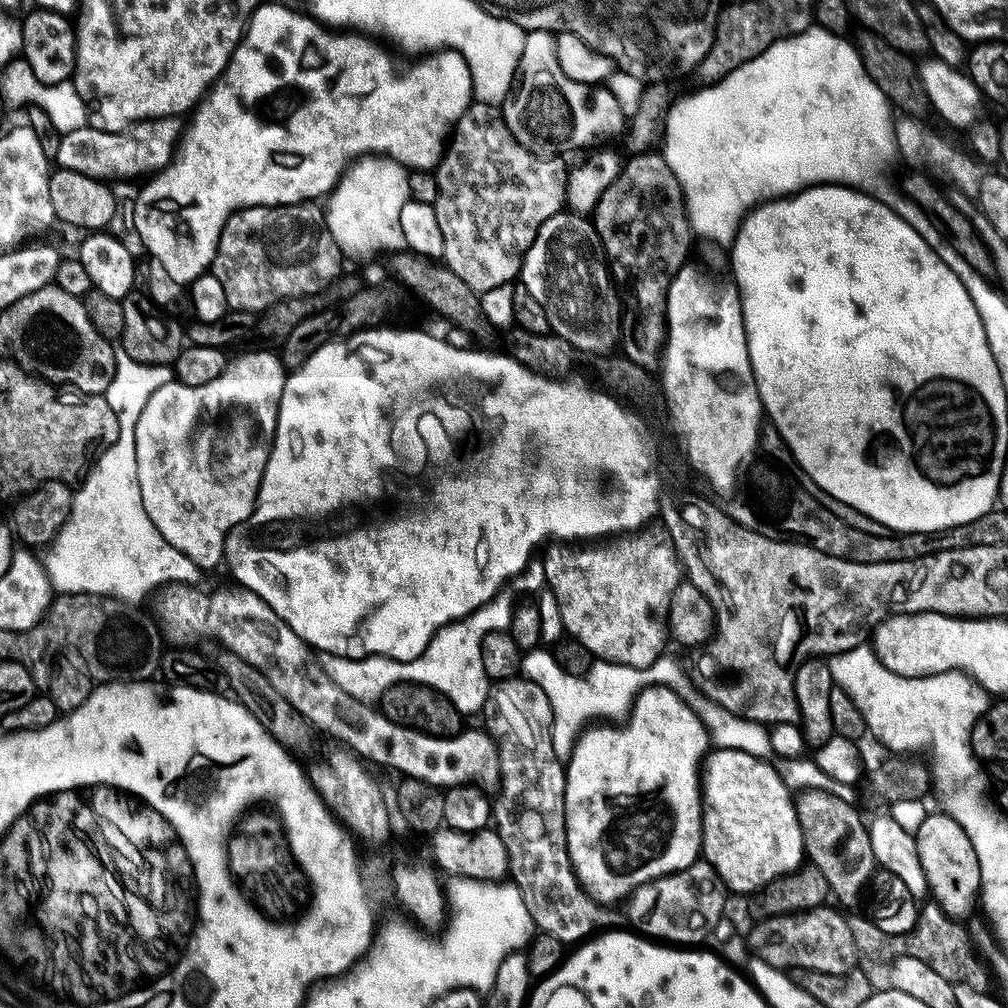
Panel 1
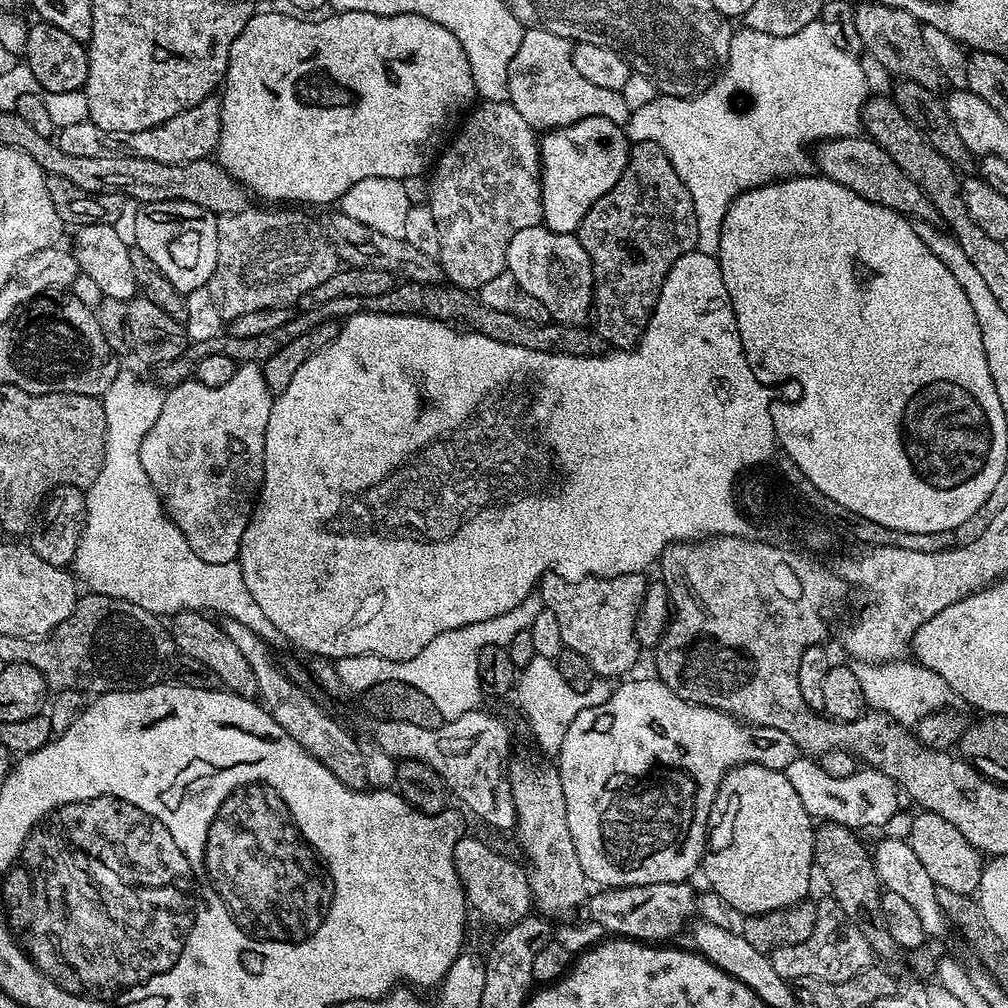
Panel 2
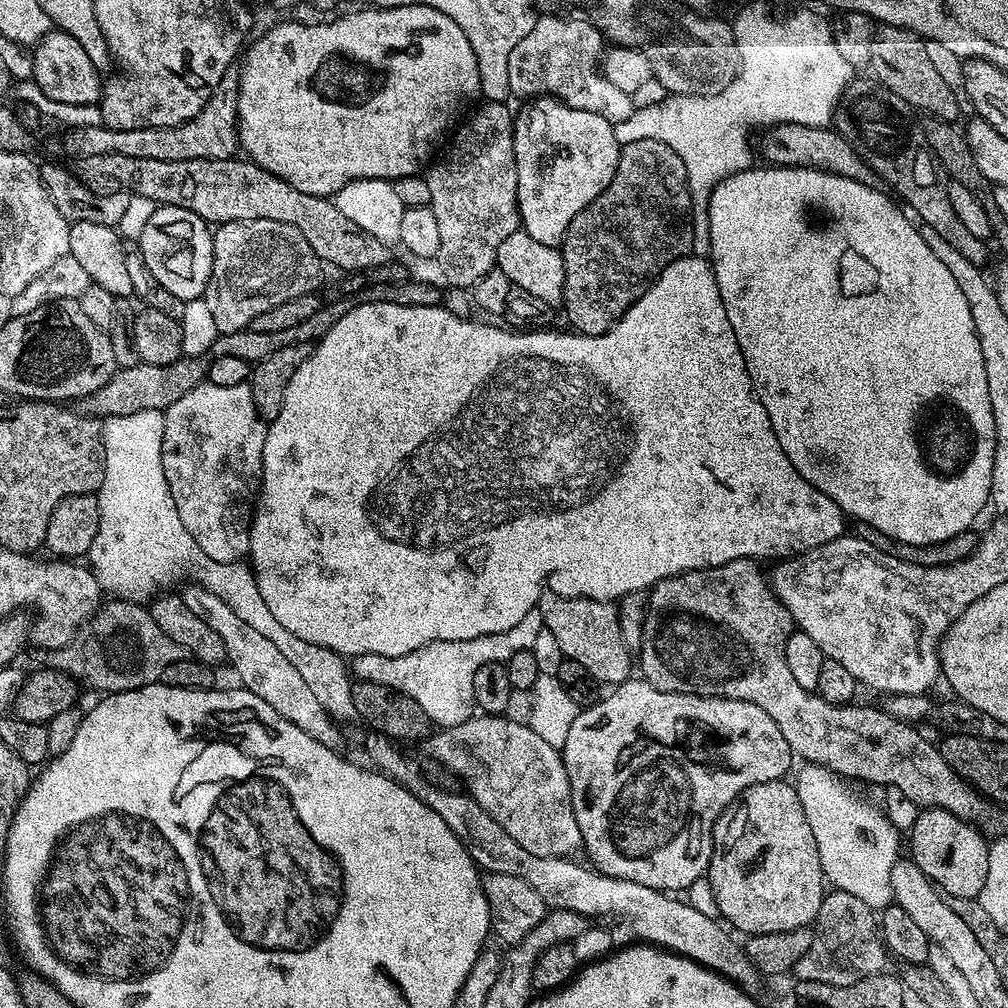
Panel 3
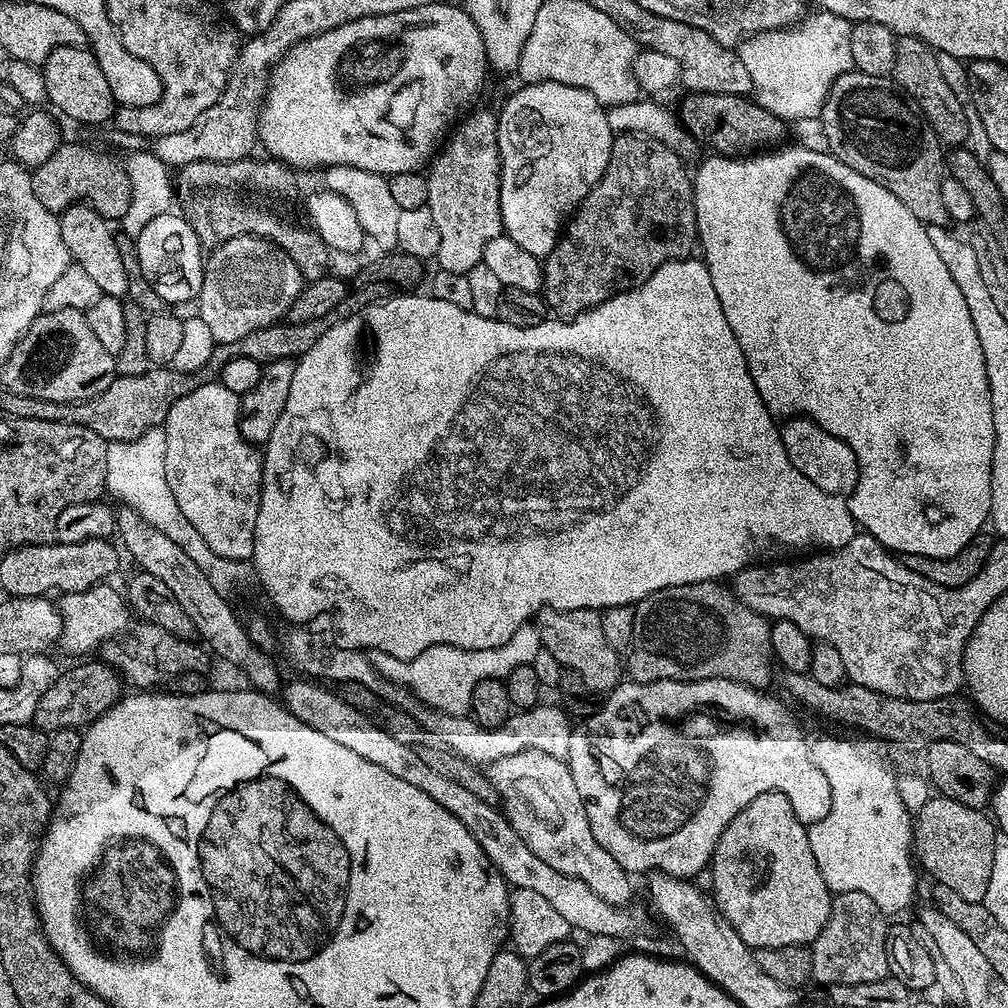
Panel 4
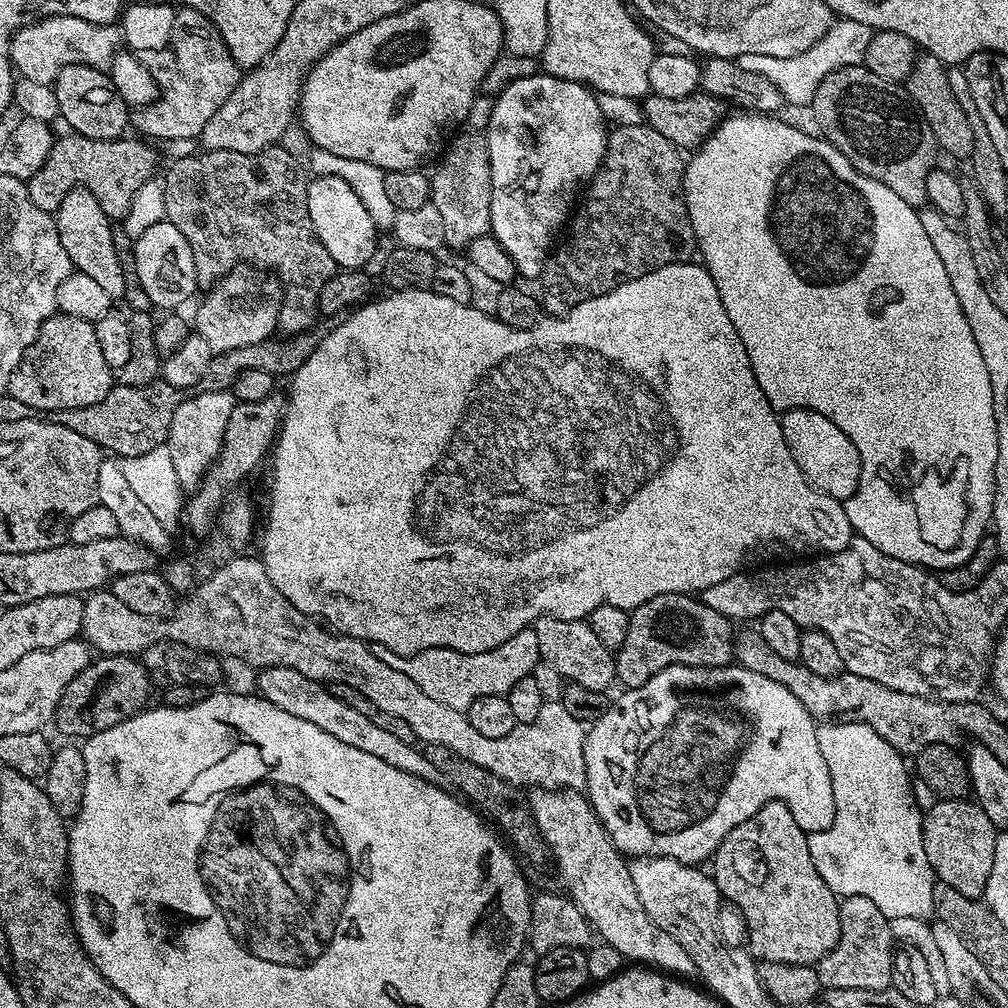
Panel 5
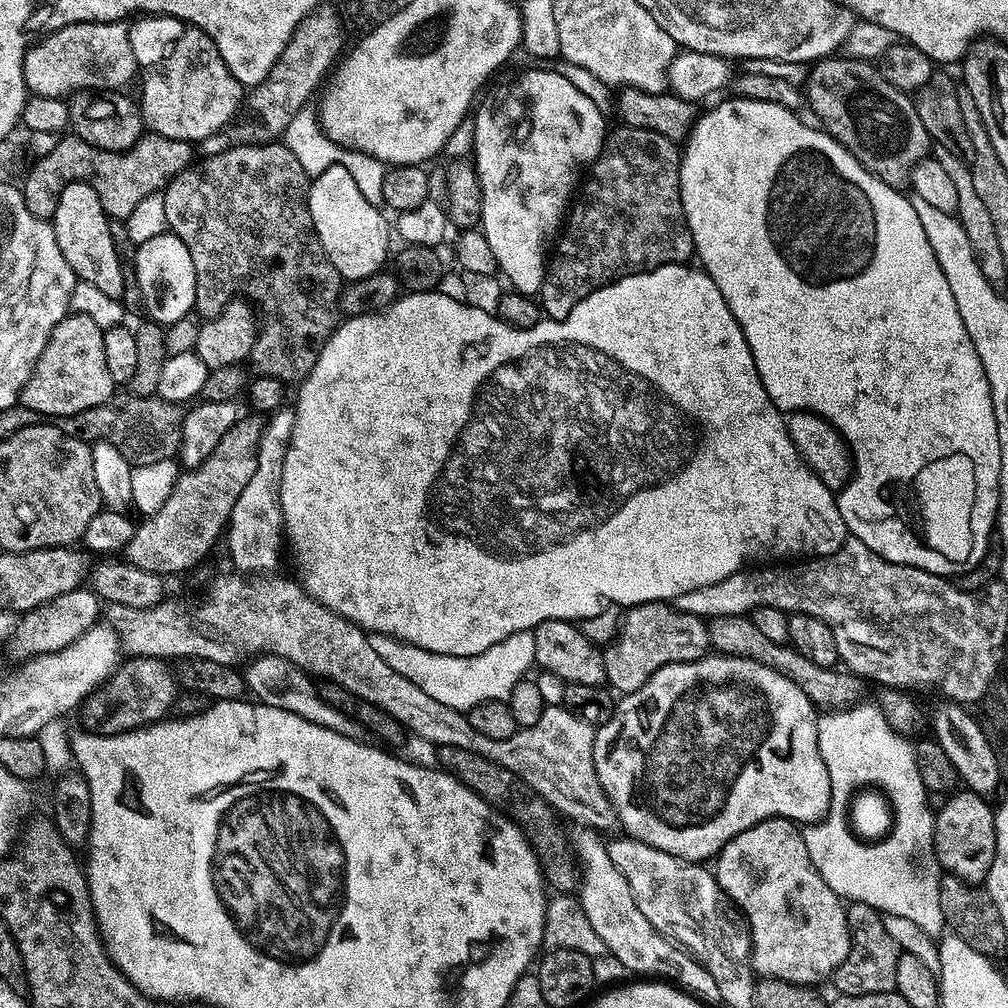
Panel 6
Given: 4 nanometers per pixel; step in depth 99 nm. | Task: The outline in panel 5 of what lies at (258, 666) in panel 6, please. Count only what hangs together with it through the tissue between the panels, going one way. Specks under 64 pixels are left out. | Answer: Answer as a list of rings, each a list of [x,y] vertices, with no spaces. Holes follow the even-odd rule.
[[[274,666],[263,669],[256,680],[259,695],[269,700],[278,710],[286,710],[286,714],[294,714],[294,718],[303,718],[306,722],[314,722],[318,730],[326,730],[326,734],[334,734],[338,742],[346,742],[346,746],[355,746],[365,754],[374,754],[374,758],[382,758],[390,766],[398,770],[406,770],[406,774],[416,776],[419,780],[428,780],[432,784],[444,784],[442,774],[434,770],[433,764],[426,759],[423,751],[416,744],[401,742],[390,730],[378,730],[375,722],[370,722],[366,714],[354,710],[354,706],[346,706],[346,702],[334,698],[330,690],[319,680],[306,678],[306,674],[298,674],[298,670],[286,666]]]

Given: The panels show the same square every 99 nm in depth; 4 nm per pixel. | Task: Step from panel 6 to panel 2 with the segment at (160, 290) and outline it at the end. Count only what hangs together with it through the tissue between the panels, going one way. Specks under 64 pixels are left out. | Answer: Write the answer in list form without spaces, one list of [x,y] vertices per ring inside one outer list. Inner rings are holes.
[[[181,200],[142,204],[134,222],[135,247],[181,294],[193,292],[207,285],[218,262],[217,219],[217,213]]]

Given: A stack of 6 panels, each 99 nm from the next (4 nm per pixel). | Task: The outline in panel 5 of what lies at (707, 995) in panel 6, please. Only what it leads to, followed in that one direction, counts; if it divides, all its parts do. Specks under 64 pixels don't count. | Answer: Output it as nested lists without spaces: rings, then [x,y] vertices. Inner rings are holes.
[[[539,786],[533,787],[529,792],[532,793],[527,793],[526,803],[532,812],[536,829],[546,842],[551,863],[556,863],[556,868],[568,887],[567,895],[580,907],[580,913],[592,925],[595,935],[603,943],[614,946],[614,950],[618,950],[618,954],[622,954],[625,961],[635,962],[640,966],[651,966],[680,978],[693,975],[696,967],[687,950],[674,938],[670,938],[666,930],[659,928],[650,918],[650,914],[646,914],[646,910],[642,910],[642,902],[638,902],[638,890],[634,890],[634,878],[630,878],[629,861],[612,845],[612,839],[608,837],[607,830],[596,817],[596,811],[588,803],[587,797],[578,790],[557,790]]]

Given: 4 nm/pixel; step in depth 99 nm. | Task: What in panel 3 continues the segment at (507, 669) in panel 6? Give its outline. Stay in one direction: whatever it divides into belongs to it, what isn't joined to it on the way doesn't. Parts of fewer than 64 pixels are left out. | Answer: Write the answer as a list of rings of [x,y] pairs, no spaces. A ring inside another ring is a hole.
[[[539,607],[530,610],[518,626],[510,626],[502,634],[490,634],[473,640],[439,640],[427,644],[425,648],[414,650],[401,656],[383,656],[382,654],[362,654],[350,660],[350,672],[356,680],[378,682],[378,686],[393,688],[395,692],[406,694],[422,706],[429,714],[436,712],[460,712],[460,720],[469,720],[474,714],[474,674],[478,666],[486,662],[505,663],[512,654],[532,649],[534,638],[544,628],[544,619]]]

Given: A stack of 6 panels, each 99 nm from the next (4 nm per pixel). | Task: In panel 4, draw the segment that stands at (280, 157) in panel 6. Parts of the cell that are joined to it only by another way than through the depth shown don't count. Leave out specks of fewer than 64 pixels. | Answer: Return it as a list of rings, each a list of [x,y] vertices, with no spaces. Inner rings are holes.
[[[275,158],[263,159],[196,161],[181,167],[174,176],[174,196],[178,201],[179,211],[205,249],[214,249],[235,236],[263,236],[291,257],[305,281],[322,278],[329,271],[330,249],[322,242],[320,235],[311,227],[299,228],[298,225],[283,220],[278,213],[251,204],[236,189],[236,180],[245,180],[252,188],[265,188],[276,196],[284,196],[295,186],[297,173],[289,165],[281,164]]]

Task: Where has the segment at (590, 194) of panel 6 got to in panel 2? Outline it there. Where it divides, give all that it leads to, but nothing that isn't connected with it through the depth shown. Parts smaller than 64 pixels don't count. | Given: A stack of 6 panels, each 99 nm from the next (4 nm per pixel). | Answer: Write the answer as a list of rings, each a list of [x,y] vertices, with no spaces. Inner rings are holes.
[[[635,142],[629,147],[622,178],[590,206],[578,235],[592,260],[594,330],[613,349],[635,349],[652,317],[666,274],[678,258],[696,251],[698,238],[694,198],[662,146]]]

